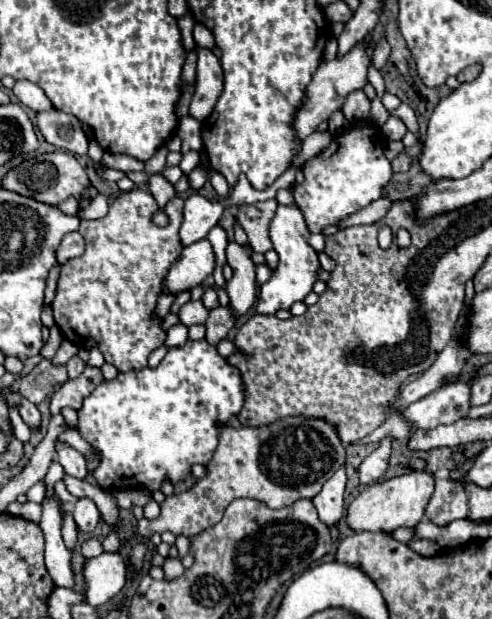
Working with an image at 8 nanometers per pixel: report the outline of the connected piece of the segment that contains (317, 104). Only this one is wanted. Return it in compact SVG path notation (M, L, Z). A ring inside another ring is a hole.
M361 40L357 46L353 46L353 50L349 50L349 54L335 56L333 60L323 60L321 62L321 66L317 68L317 72L315 72L315 76L313 76L309 88L307 88L305 104L297 112L295 122L293 122L301 140L305 140L309 134L313 134L321 122L329 120L329 114L333 114L333 110L341 110L341 106L345 104L349 94L365 88L367 72L369 72L369 66L373 64L371 50L373 50L373 46L365 40Z

